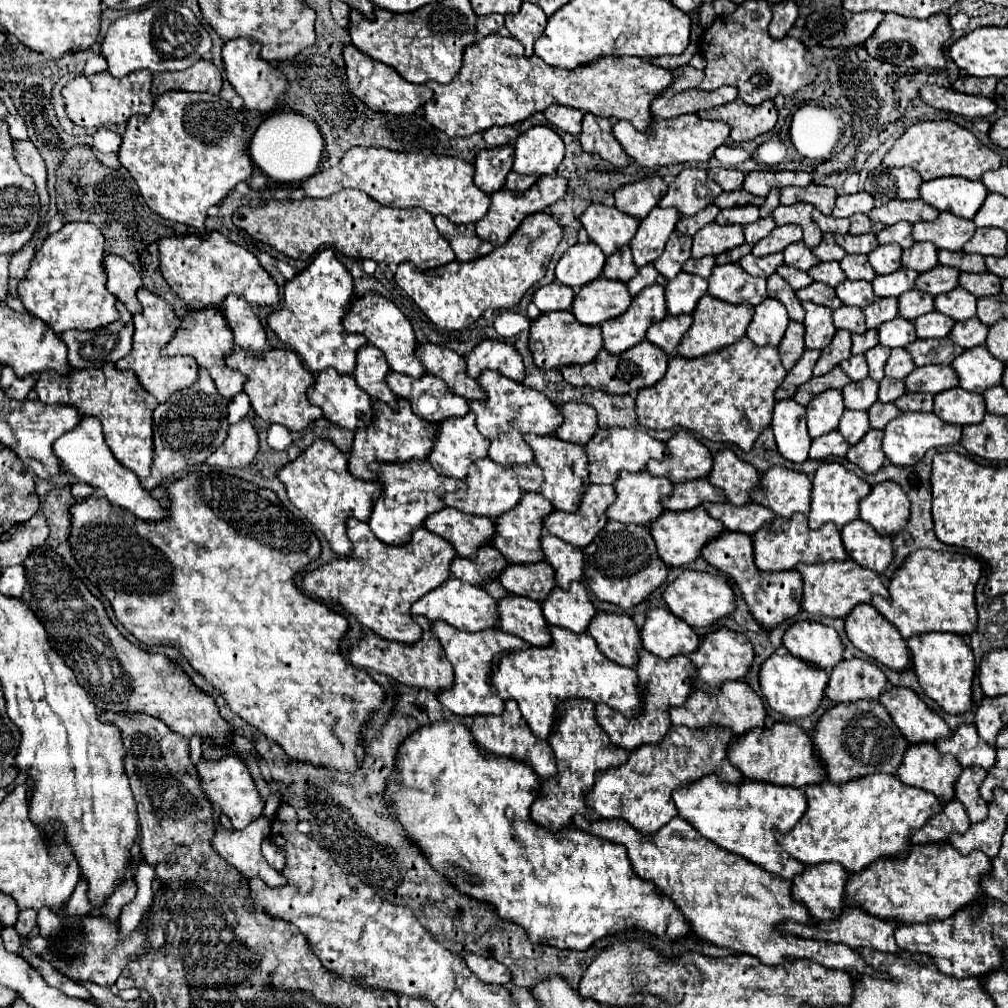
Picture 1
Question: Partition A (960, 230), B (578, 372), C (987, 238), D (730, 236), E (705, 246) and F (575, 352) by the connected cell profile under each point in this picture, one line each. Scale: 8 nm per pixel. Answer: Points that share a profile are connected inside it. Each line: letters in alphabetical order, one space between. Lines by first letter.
A
B
C
D E
F

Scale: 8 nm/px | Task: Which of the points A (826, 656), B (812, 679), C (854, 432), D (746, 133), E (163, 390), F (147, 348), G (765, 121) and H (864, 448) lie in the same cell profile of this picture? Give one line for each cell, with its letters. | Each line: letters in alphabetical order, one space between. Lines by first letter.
A
B
C
D G
E F
H

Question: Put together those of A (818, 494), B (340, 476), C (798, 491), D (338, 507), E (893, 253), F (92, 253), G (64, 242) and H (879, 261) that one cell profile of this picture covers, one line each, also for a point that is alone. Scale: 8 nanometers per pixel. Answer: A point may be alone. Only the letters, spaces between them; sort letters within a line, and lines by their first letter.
A
B D
C
E H
F G

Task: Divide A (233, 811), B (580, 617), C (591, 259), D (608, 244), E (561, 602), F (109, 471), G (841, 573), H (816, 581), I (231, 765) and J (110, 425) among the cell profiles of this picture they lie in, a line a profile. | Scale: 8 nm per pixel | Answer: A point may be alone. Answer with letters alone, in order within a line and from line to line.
A I
B E
C
D
F
G H
J

